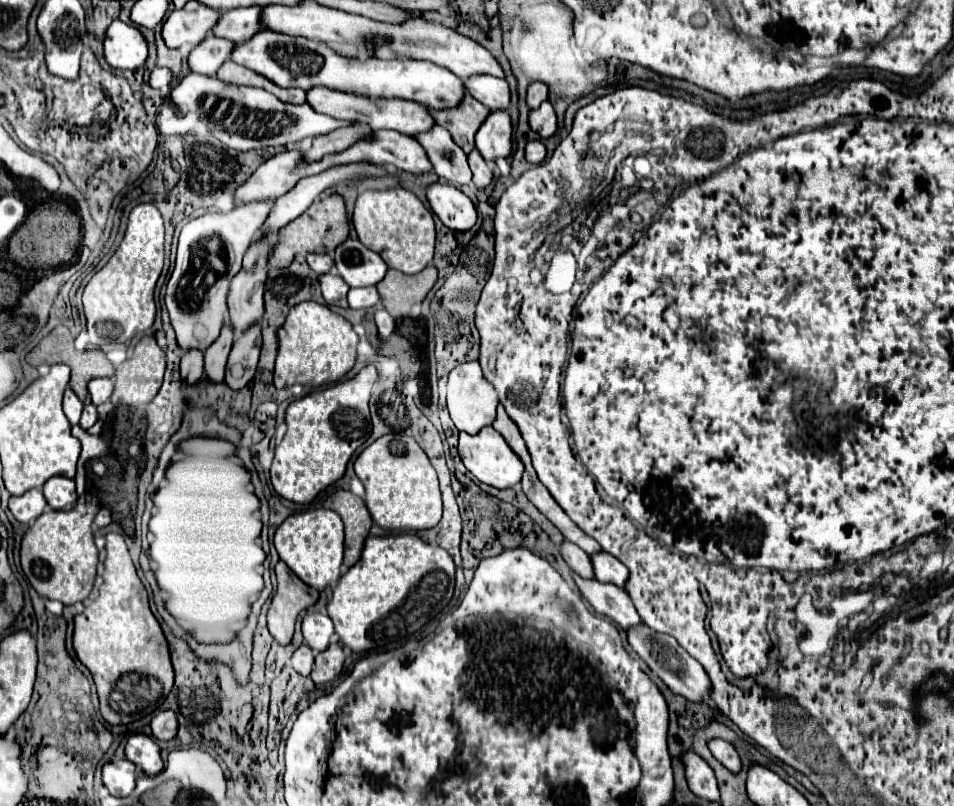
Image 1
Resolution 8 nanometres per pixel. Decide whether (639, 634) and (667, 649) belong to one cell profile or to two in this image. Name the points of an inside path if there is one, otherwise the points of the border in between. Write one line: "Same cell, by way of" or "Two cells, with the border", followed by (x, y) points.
Same cell, by way of (654, 642)

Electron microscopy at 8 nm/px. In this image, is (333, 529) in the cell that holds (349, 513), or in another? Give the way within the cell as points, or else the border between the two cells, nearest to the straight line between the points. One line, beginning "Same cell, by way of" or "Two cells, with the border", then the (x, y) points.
Two cells, with the border (324, 507), (328, 508), (329, 510), (335, 511), (340, 516), (340, 519), (342, 519), (345, 527), (345, 543), (343, 552), (344, 569)

